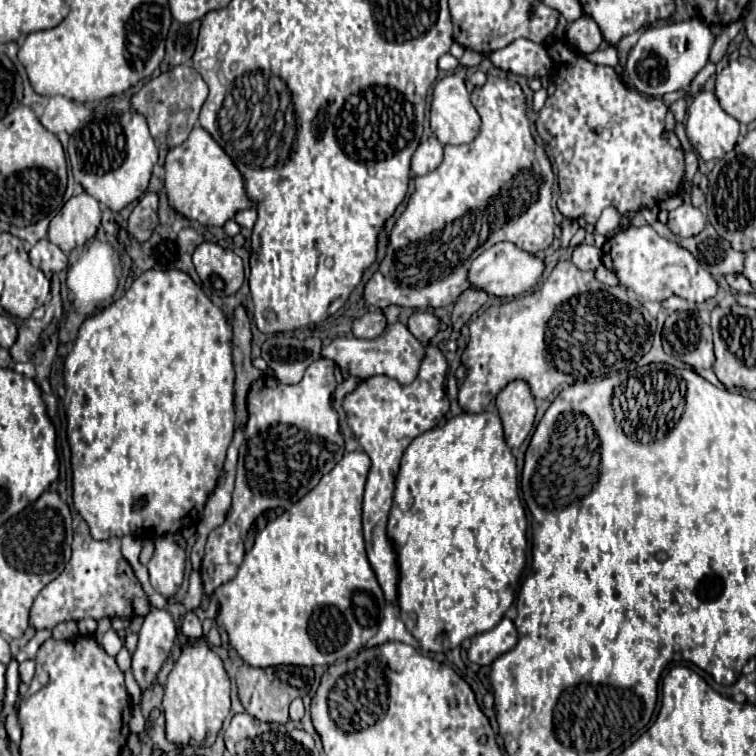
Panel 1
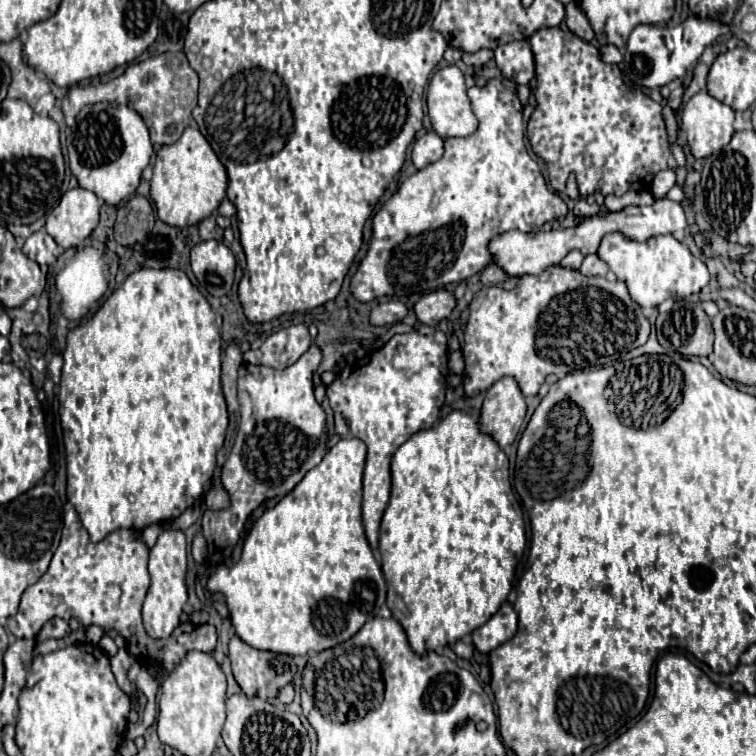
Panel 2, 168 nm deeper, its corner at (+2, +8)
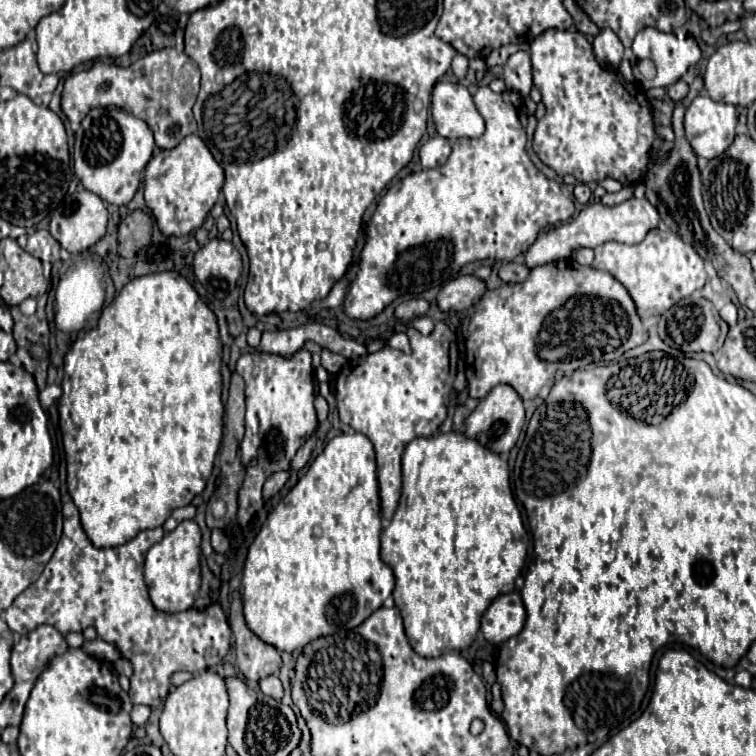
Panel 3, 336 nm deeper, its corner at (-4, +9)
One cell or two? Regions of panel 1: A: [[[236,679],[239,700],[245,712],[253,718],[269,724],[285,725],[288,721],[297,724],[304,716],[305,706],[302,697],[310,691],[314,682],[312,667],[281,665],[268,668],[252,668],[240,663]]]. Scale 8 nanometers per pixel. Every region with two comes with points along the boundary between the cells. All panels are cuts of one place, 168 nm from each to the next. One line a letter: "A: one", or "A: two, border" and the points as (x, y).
A: two, border (301, 697), (296, 697), (288, 706), (290, 720)

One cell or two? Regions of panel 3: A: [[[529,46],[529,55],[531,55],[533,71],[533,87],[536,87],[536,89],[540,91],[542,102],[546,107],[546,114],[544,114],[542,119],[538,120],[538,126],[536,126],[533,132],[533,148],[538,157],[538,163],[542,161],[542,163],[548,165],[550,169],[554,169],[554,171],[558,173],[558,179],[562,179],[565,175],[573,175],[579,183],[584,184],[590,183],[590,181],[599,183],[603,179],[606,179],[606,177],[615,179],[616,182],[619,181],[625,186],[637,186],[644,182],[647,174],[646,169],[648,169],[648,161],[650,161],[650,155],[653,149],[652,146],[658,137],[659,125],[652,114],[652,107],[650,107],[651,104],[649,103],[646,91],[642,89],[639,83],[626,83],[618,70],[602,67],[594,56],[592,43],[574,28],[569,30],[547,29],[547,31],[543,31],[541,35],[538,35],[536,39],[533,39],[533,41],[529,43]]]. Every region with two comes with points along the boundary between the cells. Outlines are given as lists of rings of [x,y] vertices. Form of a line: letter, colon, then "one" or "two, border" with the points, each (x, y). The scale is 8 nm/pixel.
A: one

